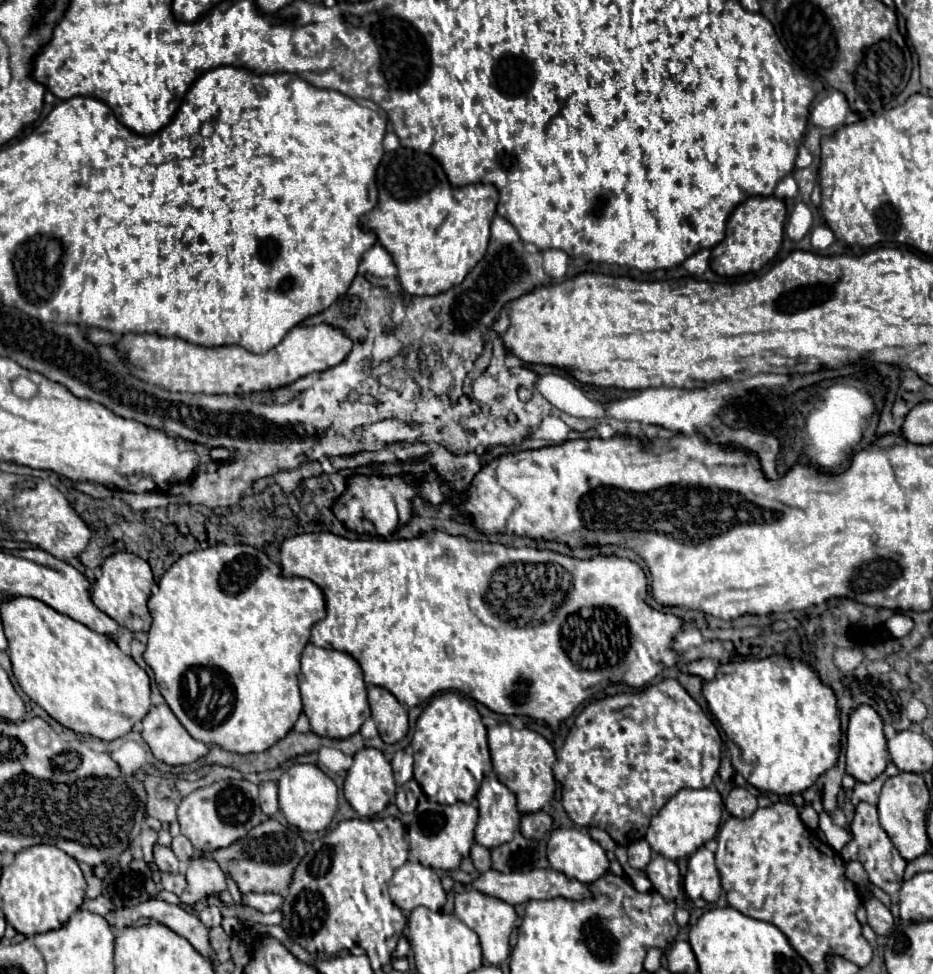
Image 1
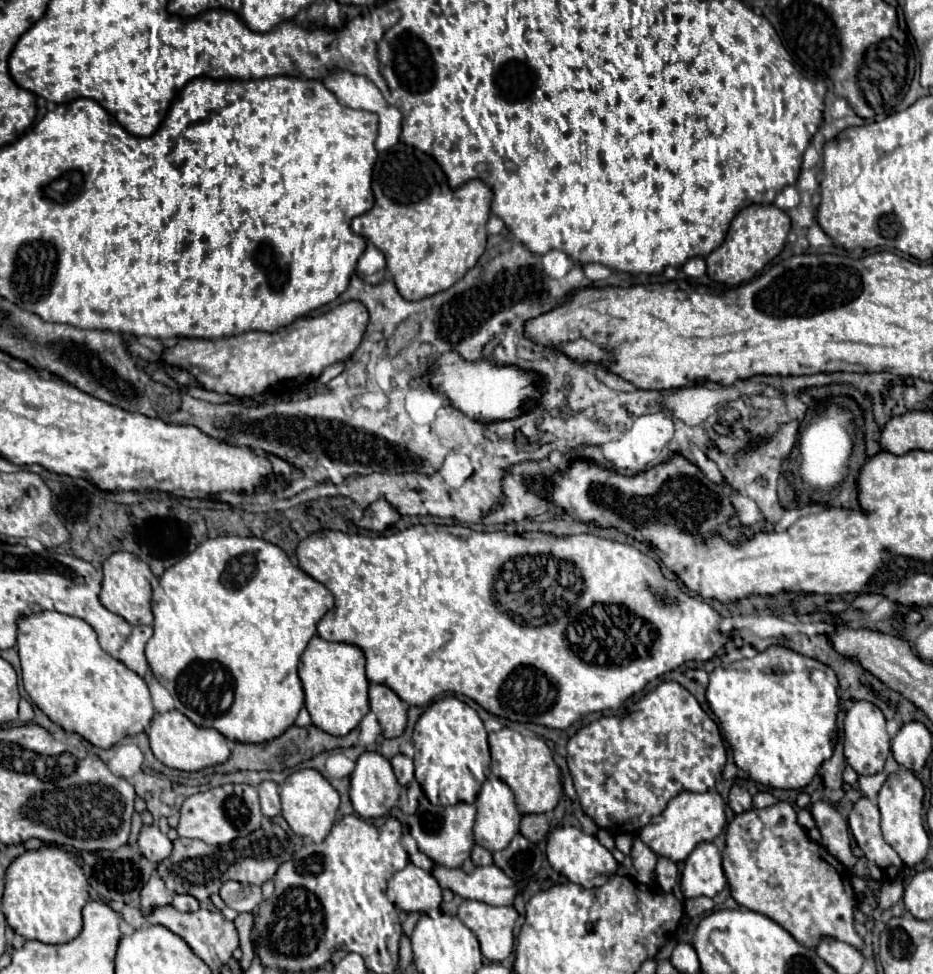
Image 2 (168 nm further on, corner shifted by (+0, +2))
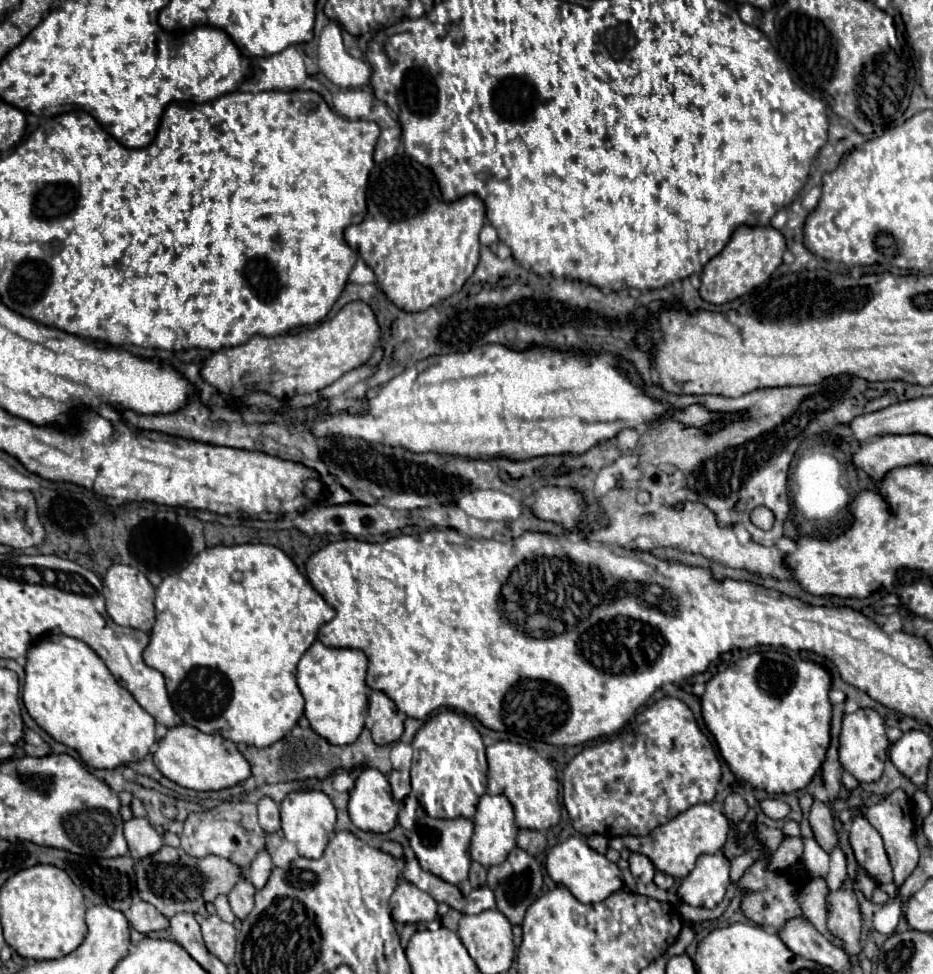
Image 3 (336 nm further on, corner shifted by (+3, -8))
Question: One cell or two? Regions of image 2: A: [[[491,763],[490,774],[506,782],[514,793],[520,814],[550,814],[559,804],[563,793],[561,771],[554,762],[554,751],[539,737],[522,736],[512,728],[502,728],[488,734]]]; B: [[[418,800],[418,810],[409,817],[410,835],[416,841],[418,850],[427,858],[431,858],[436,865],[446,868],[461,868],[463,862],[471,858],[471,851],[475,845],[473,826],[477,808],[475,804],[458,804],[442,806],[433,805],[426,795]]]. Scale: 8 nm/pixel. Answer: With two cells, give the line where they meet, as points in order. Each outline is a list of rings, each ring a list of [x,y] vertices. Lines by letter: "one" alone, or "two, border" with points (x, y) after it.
A: one
B: one

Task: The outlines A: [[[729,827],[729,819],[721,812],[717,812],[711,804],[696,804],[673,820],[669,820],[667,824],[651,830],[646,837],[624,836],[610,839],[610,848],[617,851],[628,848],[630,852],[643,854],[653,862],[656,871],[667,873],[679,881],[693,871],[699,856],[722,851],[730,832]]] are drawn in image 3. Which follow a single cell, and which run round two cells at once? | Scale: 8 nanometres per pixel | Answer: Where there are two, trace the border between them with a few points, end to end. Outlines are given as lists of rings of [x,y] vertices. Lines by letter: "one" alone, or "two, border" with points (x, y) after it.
A: one

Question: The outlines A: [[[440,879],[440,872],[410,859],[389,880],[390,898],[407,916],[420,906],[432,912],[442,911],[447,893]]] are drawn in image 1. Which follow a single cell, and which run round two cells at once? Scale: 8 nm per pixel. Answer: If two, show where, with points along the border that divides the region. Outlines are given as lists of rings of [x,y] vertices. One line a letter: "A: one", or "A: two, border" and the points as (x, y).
A: one

